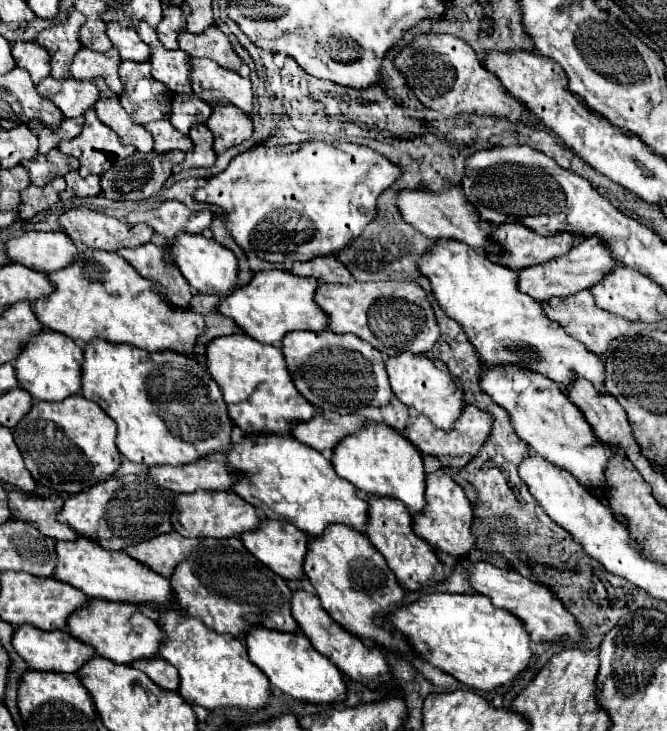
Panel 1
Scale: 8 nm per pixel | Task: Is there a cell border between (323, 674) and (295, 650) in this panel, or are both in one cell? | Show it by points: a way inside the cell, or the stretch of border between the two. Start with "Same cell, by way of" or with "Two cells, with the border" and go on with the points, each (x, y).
Same cell, by way of (307, 665)

